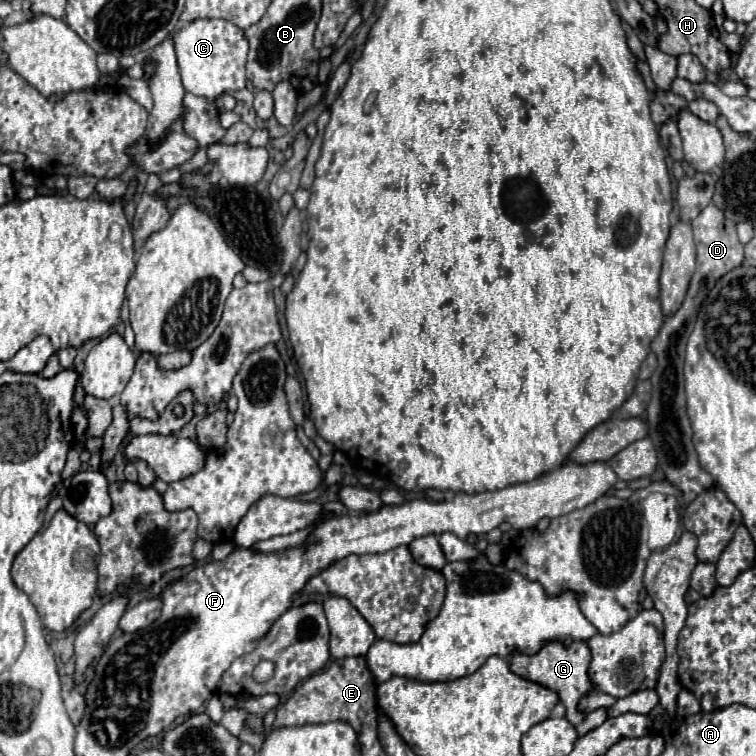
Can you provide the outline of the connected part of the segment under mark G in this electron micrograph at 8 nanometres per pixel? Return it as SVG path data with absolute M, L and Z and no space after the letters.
M551 641L551 643L545 643L543 649L539 649L535 655L525 655L525 653L515 651L511 655L511 671L529 679L529 681L535 681L539 685L545 685L545 687L557 691L561 703L567 707L567 719L573 723L577 735L583 737L587 731L599 727L607 719L607 709L597 709L593 713L579 713L577 711L577 701L593 689L589 675L587 675L589 661L591 661L591 651L585 641L573 641L567 647L563 643Z

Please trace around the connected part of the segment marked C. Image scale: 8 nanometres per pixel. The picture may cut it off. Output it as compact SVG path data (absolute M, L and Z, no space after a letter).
M195 19L173 33L173 47L185 91L215 101L219 95L239 91L247 85L245 59L249 43L243 29L225 19Z

